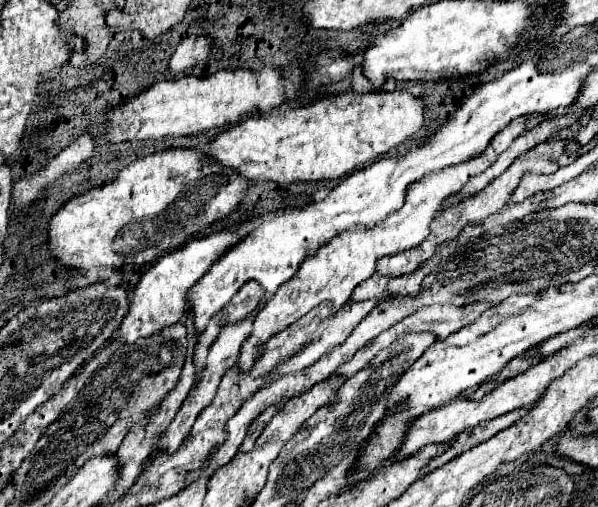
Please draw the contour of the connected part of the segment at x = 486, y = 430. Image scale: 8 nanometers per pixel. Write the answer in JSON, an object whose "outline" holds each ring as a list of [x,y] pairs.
{"outline":[[[529,405],[529,407],[515,409],[515,411],[511,411],[511,413],[505,413],[505,415],[501,415],[501,417],[495,417],[495,419],[491,419],[491,421],[485,421],[485,423],[473,427],[473,429],[467,429],[467,431],[459,433],[457,439],[453,441],[453,445],[451,445],[443,455],[435,457],[435,459],[423,469],[423,473],[429,473],[429,471],[433,471],[433,469],[445,465],[445,463],[451,461],[453,457],[461,455],[463,451],[473,449],[473,447],[477,447],[479,443],[487,441],[487,439],[493,437],[495,433],[499,433],[499,431],[503,431],[505,427],[513,425],[513,421],[519,421],[519,419],[525,415],[525,411],[529,411],[529,409],[531,409],[531,405]]]}

